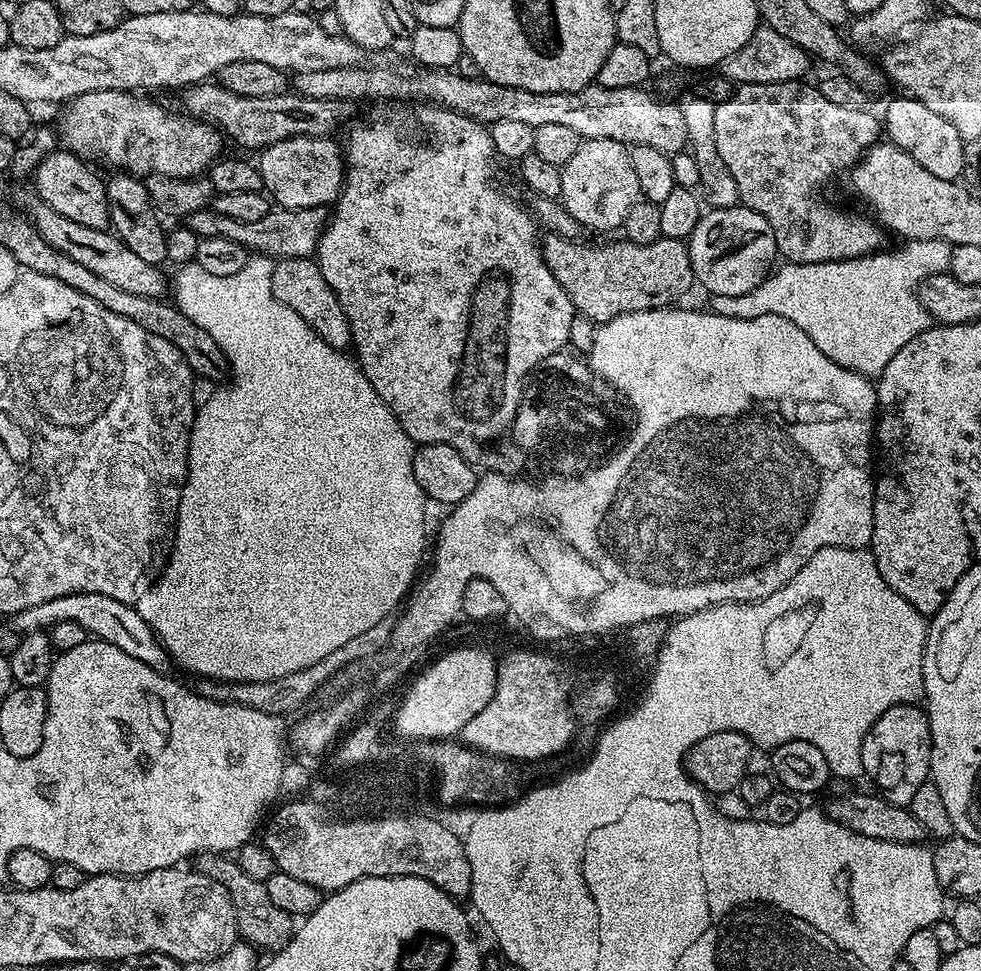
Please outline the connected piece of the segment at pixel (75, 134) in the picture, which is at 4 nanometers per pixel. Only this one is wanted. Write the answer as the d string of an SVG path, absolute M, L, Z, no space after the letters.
M98 90L67 101L63 109L65 112L61 114L60 124L58 123L58 136L63 147L85 162L97 160L98 163L112 168L108 170L119 170L137 178L163 176L169 180L191 180L203 177L221 159L220 147L226 144L226 140L220 129L205 124L203 120L194 120L179 111L171 112L170 109L163 108L152 100L143 100L140 96L143 95L118 90Z

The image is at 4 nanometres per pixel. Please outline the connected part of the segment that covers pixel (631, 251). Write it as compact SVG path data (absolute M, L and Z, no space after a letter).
M551 234L545 237L542 251L550 274L566 290L573 309L593 320L593 325L605 324L622 314L675 305L694 288L688 245L683 240L661 238L649 244L632 244L617 238L613 244L596 245Z

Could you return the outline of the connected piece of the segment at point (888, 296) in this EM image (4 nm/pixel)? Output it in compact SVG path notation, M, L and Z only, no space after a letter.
M909 240L891 256L888 250L856 260L817 264L781 263L750 294L711 295L709 309L730 318L774 314L786 318L838 366L879 378L886 362L930 326L918 289L926 278L948 272L952 245L944 240Z

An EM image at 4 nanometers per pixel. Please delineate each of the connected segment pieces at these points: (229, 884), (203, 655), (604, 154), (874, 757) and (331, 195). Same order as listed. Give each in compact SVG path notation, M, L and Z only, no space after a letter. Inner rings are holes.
M204 854L199 857L198 863L198 870L203 876L222 882L222 886L226 886L236 907L240 936L247 943L258 950L279 950L287 946L294 931L293 917L288 916L286 910L278 910L278 906L274 906L270 894L266 894L264 881L250 878L250 874L244 873L242 866L238 866L235 859L228 854Z
M256 254L248 259L246 266L242 266L242 270L238 270L238 274L226 274L223 276L222 274L210 274L207 270L202 270L202 266L191 262L179 265L175 269L176 277L173 275L170 280L170 288L174 296L176 292L176 297L174 297L176 307L182 310L182 314L186 314L186 318L190 318L190 322L198 322L198 326L202 326L202 330L206 330L206 334L210 334L210 338L214 338L214 342L218 342L222 354L228 360L232 385L229 388L218 389L205 404L203 401L197 407L196 417L192 423L190 442L188 443L188 476L184 480L182 498L178 502L174 539L170 544L172 557L169 558L168 565L165 566L164 573L160 576L160 581L149 592L141 591L139 593L135 607L140 612L142 618L148 624L151 624L157 638L161 641L173 661L177 665L180 663L186 671L193 672L196 678L207 678L216 681L270 680L282 678L283 675L292 674L295 671L302 670L306 666L314 666L314 662L326 658L326 654L338 650L338 646L343 646L345 642L350 642L350 638L354 638L354 634L362 634L362 630L370 630L370 626L374 626L374 622L382 622L382 618L392 616L401 607L402 601L409 595L409 592L417 583L418 575L416 576L416 571L419 570L420 563L423 560L425 563L426 560L426 548L424 552L424 504L426 505L426 497L422 486L418 486L418 478L414 478L414 466L412 465L414 445L412 439L406 434L406 430L402 430L398 418L388 409L386 402L382 402L382 398L378 398L378 390L374 390L374 386L370 386L370 382L366 378L364 371L360 369L359 363L347 351L327 344L306 321L298 318L298 314L294 314L294 310L290 310L290 306L286 306L282 302L278 302L278 298L274 298L272 293L273 263L273 257Z
M584 140L578 150L561 168L562 194L560 203L580 223L581 229L593 228L596 232L623 229L630 206L642 197L638 177L634 175L634 162L629 145L613 140Z
M896 704L866 734L862 742L863 775L876 783L875 791L891 804L911 805L918 786L929 783L932 767L932 735L923 707Z
M295 136L268 145L259 153L258 159L264 192L282 208L322 208L335 205L340 198L340 189L344 187L346 165L341 145L334 141L327 136Z

